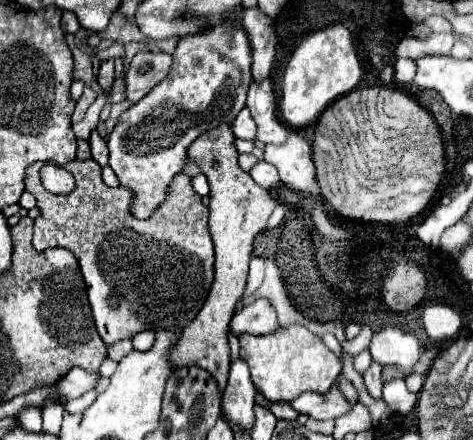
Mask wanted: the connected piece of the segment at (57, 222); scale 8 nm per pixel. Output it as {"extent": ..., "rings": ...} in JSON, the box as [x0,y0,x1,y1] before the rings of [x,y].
{"extent":[25,159,215,345],"rings":[[[75,159],[65,165],[65,169],[75,177],[75,189],[67,195],[55,195],[41,185],[41,167],[41,161],[33,163],[25,175],[25,189],[35,195],[37,207],[41,209],[41,217],[35,219],[33,247],[37,251],[45,251],[49,247],[65,247],[77,257],[87,285],[93,319],[105,345],[113,345],[121,339],[131,339],[133,335],[147,329],[179,331],[187,327],[207,299],[215,265],[213,241],[207,229],[207,207],[203,205],[201,195],[197,195],[191,187],[191,179],[187,175],[175,175],[171,187],[167,189],[167,199],[159,205],[159,211],[155,211],[151,219],[135,219],[135,215],[131,215],[131,191],[125,187],[107,187],[101,179],[101,167],[97,161]]]}

